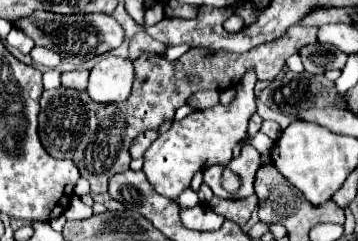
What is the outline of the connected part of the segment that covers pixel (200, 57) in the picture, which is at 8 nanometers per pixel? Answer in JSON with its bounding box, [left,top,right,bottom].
[40,25,318,193]

